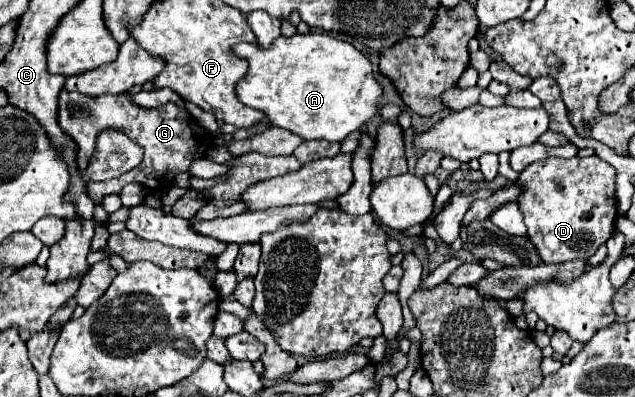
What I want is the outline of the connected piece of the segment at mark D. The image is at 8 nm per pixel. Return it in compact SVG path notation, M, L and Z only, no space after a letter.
M597 154L589 158L549 158L525 168L517 180L521 186L519 210L525 218L529 240L545 264L589 258L613 234L617 216L615 168Z

